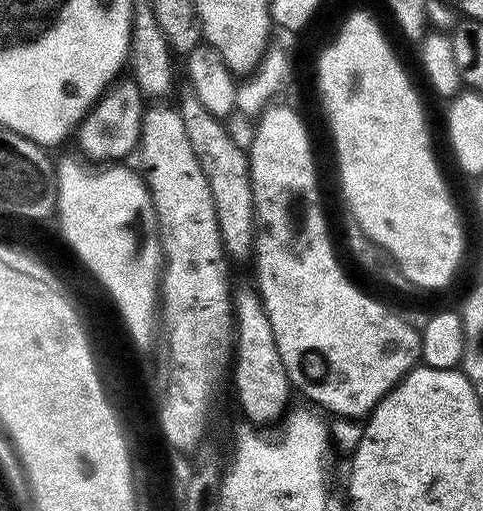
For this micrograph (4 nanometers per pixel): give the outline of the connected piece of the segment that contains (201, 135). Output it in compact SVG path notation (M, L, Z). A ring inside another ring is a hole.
M185 90L185 95L178 102L178 110L182 117L182 125L186 125L186 137L194 148L194 157L198 157L198 165L202 165L202 173L206 173L206 181L210 184L210 194L214 197L214 213L218 217L218 229L222 237L225 252L236 259L251 256L255 246L256 210L254 209L254 193L250 181L250 165L248 152L236 144L236 139L224 128L225 124L192 90Z

